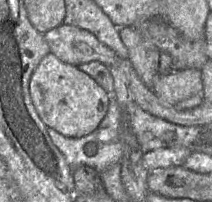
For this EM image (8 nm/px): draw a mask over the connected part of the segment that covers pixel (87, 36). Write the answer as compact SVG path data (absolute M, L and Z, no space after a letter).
M61 24L44 33L44 38L50 47L50 53L67 64L78 66L98 61L111 67L119 58L92 33L76 26Z

